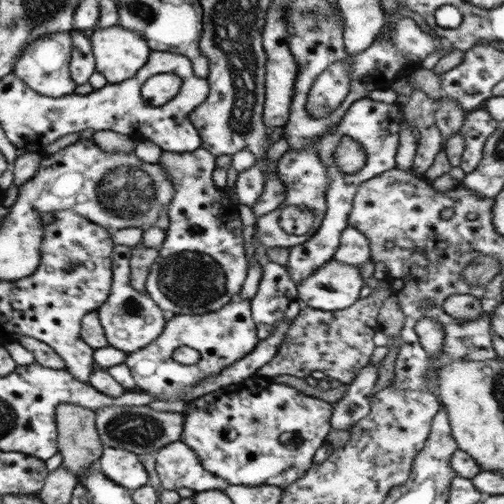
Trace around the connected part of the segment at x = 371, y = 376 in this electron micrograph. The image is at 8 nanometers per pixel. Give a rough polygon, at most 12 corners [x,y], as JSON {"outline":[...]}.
{"outline":[[368,365],[332,404],[332,430],[370,413],[378,365]]}

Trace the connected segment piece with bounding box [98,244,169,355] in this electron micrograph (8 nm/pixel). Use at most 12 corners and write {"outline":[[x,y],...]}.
{"outline":[[131,247],[111,256],[99,308],[108,345],[132,354],[154,343],[169,315],[130,284]]}

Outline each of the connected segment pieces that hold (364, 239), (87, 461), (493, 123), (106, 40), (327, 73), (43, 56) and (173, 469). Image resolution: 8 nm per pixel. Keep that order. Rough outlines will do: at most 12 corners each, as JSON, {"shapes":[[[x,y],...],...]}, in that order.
{"shapes":[[[350,226],[341,231],[333,258],[358,267],[370,261],[369,238]],[[58,404],[57,447],[74,476],[103,453],[95,412]],[[485,109],[465,114],[460,168],[472,172],[499,121]],[[119,24],[90,36],[95,70],[110,84],[133,77],[151,50]],[[338,61],[312,83],[310,116],[330,114],[350,92],[349,62]],[[55,32],[31,42],[13,72],[32,90],[74,93],[72,39]],[[180,440],[154,456],[165,489],[223,491],[228,481],[207,472]]]}

